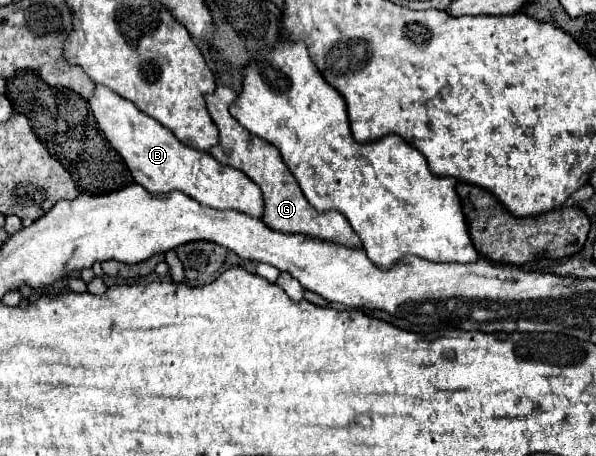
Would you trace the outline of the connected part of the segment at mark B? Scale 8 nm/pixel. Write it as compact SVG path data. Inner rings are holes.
M97 86L95 96L89 100L89 106L93 106L91 112L97 120L99 130L107 136L109 144L121 154L135 182L147 188L149 192L165 194L171 190L179 190L203 206L215 210L239 210L247 216L259 220L263 218L265 204L261 190L241 170L219 164L207 152L183 146L169 128L143 114L131 100L121 98L109 88Z

